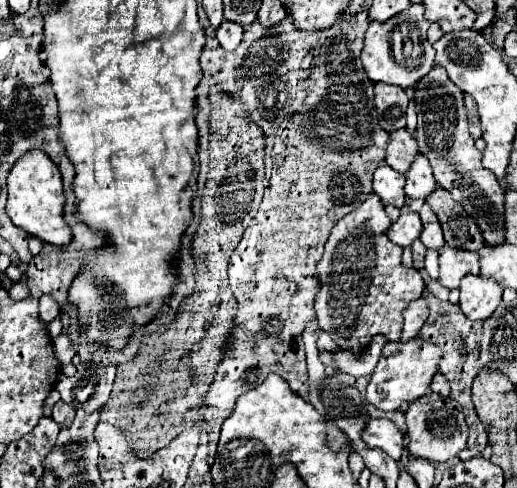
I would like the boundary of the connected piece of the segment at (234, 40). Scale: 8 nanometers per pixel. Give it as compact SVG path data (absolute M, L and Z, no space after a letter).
M223 21L217 29L217 39L225 51L233 51L241 43L241 37L243 37L243 27L231 21Z

